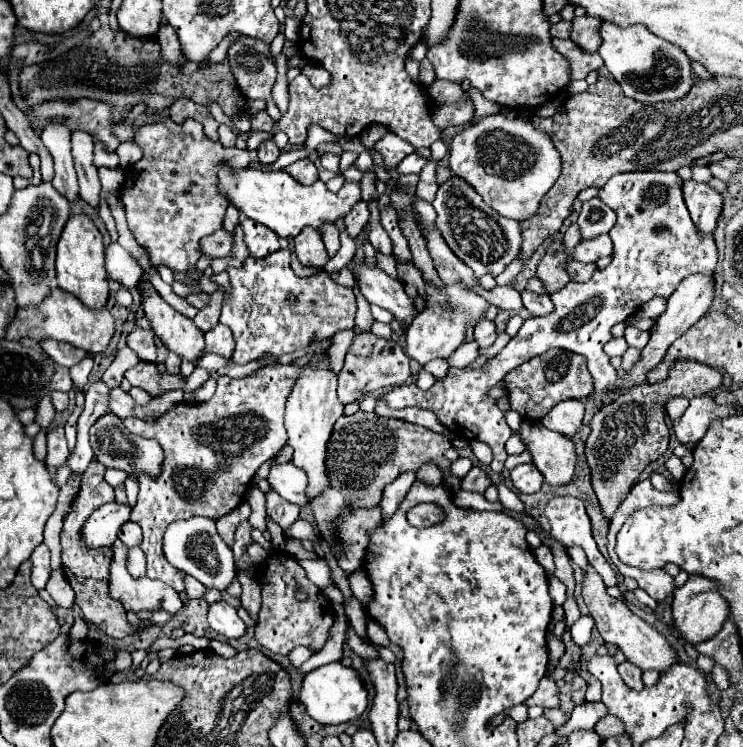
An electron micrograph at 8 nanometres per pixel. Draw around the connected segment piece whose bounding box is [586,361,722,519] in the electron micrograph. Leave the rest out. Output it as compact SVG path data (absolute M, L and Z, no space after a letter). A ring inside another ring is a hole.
M678 361L668 379L654 385L644 383L622 393L608 409L600 409L590 421L590 437L586 441L586 459L592 471L592 489L602 507L602 515L612 519L614 511L626 499L638 475L668 449L668 429L664 423L664 403L670 397L696 397L716 391L722 385L722 373L694 361Z

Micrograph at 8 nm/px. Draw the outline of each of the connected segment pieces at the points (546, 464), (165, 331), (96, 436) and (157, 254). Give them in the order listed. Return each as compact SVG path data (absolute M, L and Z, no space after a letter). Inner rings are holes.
M522 421L518 435L532 453L534 465L550 485L566 485L572 481L576 467L576 447L572 439L556 431L544 429L540 423Z
M138 283L138 293L142 297L144 315L150 319L156 337L160 337L168 349L194 363L204 351L204 333L188 317L172 309L152 283Z
M106 413L102 415L90 429L90 445L94 449L96 459L104 465L104 467L114 467L114 469L122 469L128 475L138 475L138 473L148 473L152 477L156 477L156 473L160 473L160 465L162 465L162 451L160 445L152 439L144 439L138 435L132 435L122 419L114 413Z
M164 115L160 121L140 125L134 133L134 141L142 149L142 159L126 169L126 181L120 189L128 229L148 251L154 267L164 265L174 273L184 273L194 267L200 257L200 253L196 253L200 237L220 229L228 209L228 201L216 193L216 173L212 173L212 165L216 161L232 161L236 167L246 167L258 161L258 153L210 141L202 125L190 117L182 123L174 123Z

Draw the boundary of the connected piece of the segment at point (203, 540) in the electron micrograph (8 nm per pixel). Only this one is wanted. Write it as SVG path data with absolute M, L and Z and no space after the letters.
M196 515L190 519L174 521L164 533L164 555L176 569L196 577L206 587L214 587L218 591L224 591L236 575L232 549L224 543L220 533L216 531L216 521L210 517Z

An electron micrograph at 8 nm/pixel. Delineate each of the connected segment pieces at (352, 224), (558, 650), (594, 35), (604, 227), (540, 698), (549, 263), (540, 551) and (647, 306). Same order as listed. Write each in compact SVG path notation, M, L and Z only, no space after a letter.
M364 200L359 201L353 209L344 218L344 223L349 235L355 239L363 230L368 222L370 213L367 203Z
M548 631L548 649L550 649L550 665L548 669L554 669L554 663L562 657L564 653L564 643L562 639L558 639L552 631Z
M576 17L572 21L572 33L570 39L586 53L596 53L600 47L600 35L598 35L598 27L600 27L600 19L596 17Z
M594 197L590 201L584 201L576 223L580 227L582 239L594 239L614 227L616 213L604 201L600 201L600 197Z
M544 677L536 689L536 693L532 697L528 697L526 705L540 705L544 709L556 709L560 707L560 699L558 699L558 689L556 683L548 677Z
M552 243L548 253L542 257L538 265L538 277L544 281L548 293L554 293L556 289L562 289L568 283L568 273L564 269L564 263L568 261L568 255L562 249L562 243Z
M540 545L536 551L534 551L534 557L538 559L538 563L546 569L548 575L554 573L554 557L552 557L552 551L548 545Z
M655 297L645 303L637 311L636 315L643 318L657 319L666 309L667 301L661 297Z

